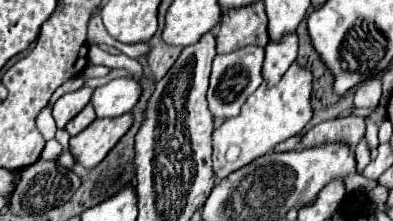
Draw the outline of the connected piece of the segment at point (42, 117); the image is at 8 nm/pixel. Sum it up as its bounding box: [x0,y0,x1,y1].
[36,104,57,142]

